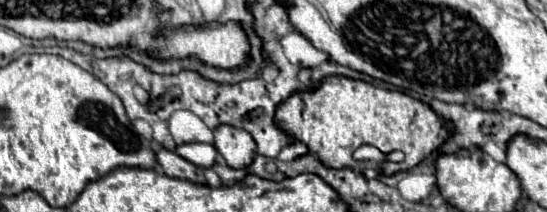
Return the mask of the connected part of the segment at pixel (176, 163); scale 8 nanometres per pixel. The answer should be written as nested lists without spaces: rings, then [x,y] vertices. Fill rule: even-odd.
[[[160,147],[156,151],[156,161],[160,165],[160,169],[168,175],[168,177],[178,177],[178,179],[186,179],[186,181],[194,181],[194,183],[206,183],[204,179],[204,171],[202,167],[182,159],[180,155],[176,155],[174,151],[168,151],[164,147]]]

